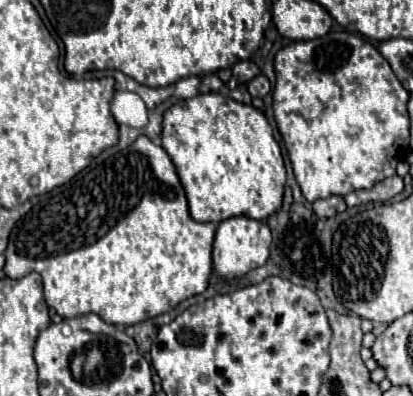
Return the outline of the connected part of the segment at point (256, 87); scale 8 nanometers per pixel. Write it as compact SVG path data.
M258 75L248 83L248 91L252 97L266 97L270 93L270 81L266 75Z

